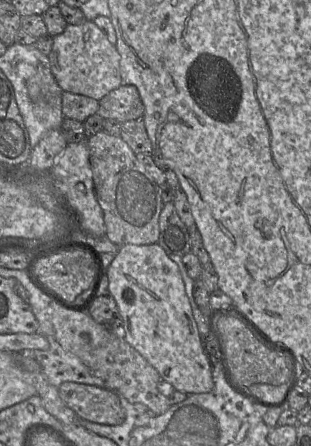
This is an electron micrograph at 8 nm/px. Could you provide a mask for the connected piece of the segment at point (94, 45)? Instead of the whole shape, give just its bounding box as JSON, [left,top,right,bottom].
[47,20,122,101]

